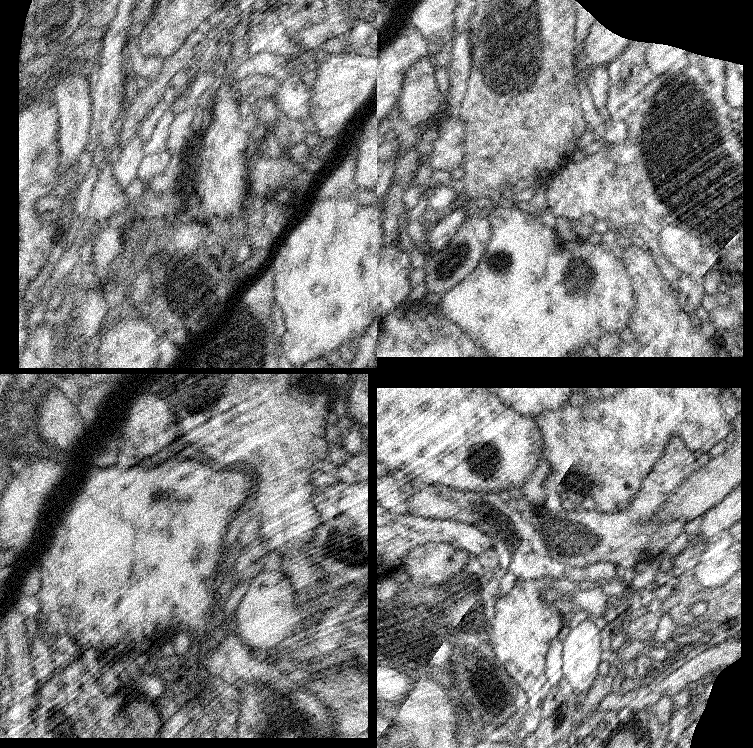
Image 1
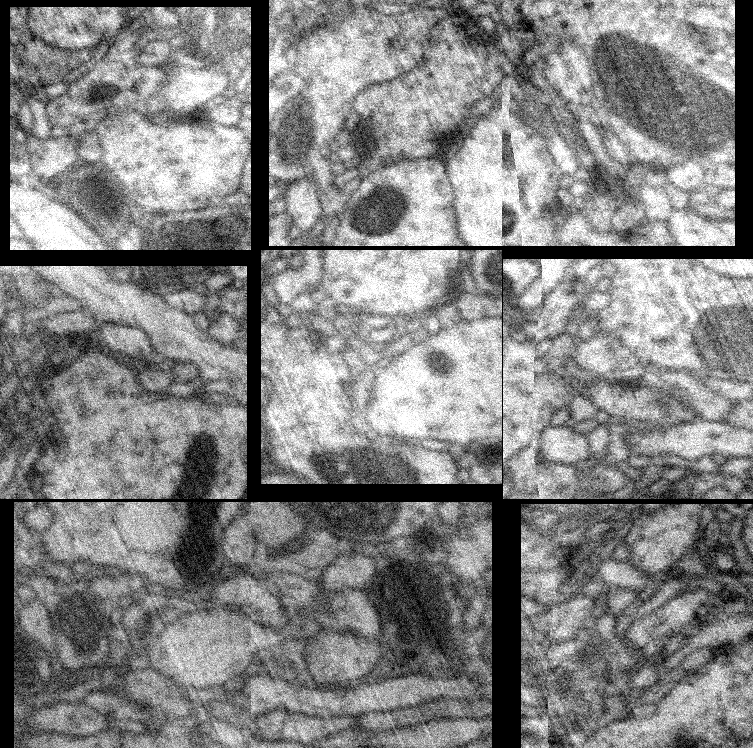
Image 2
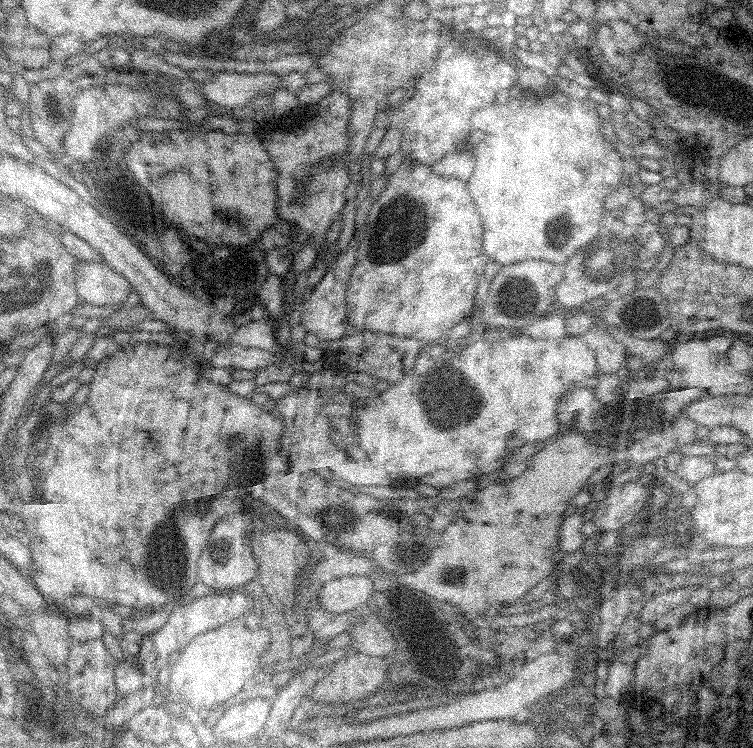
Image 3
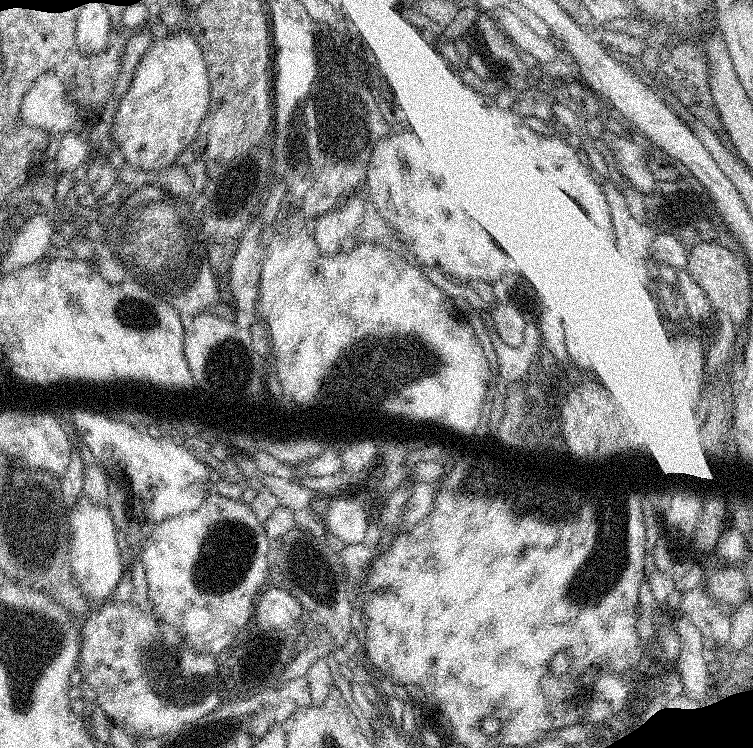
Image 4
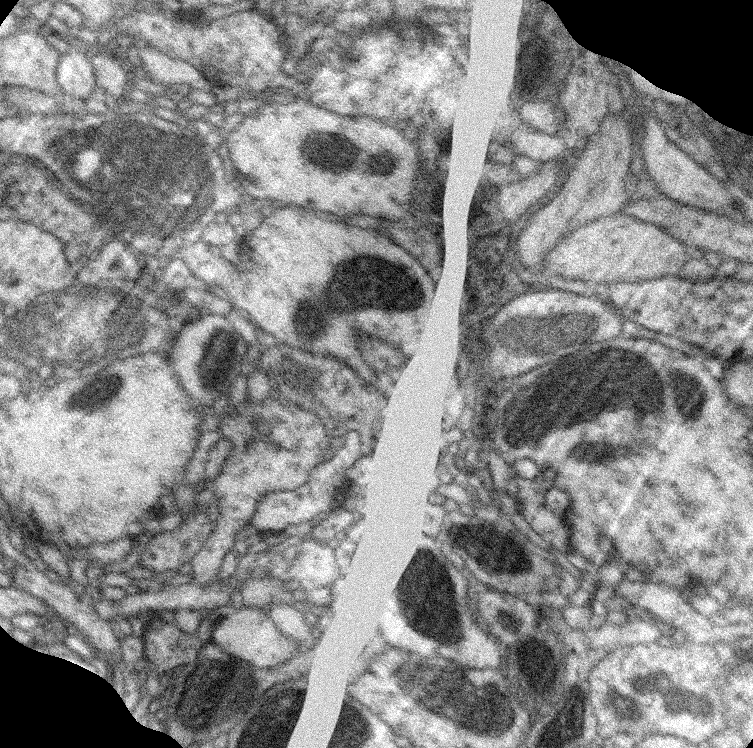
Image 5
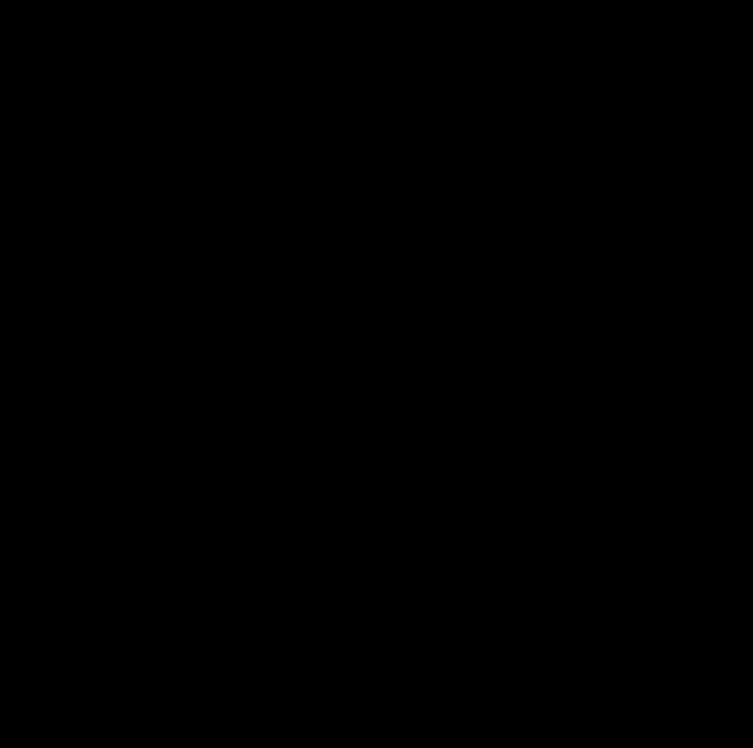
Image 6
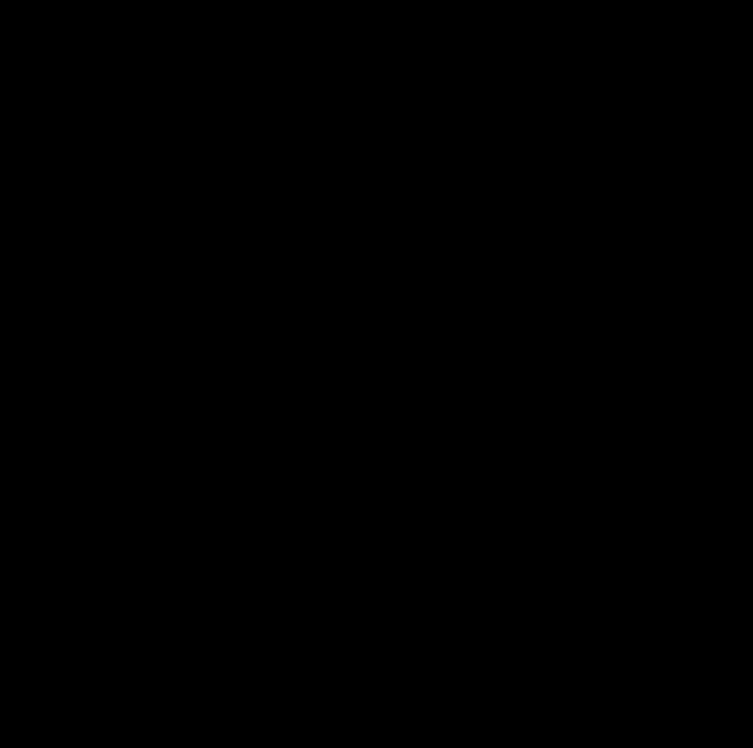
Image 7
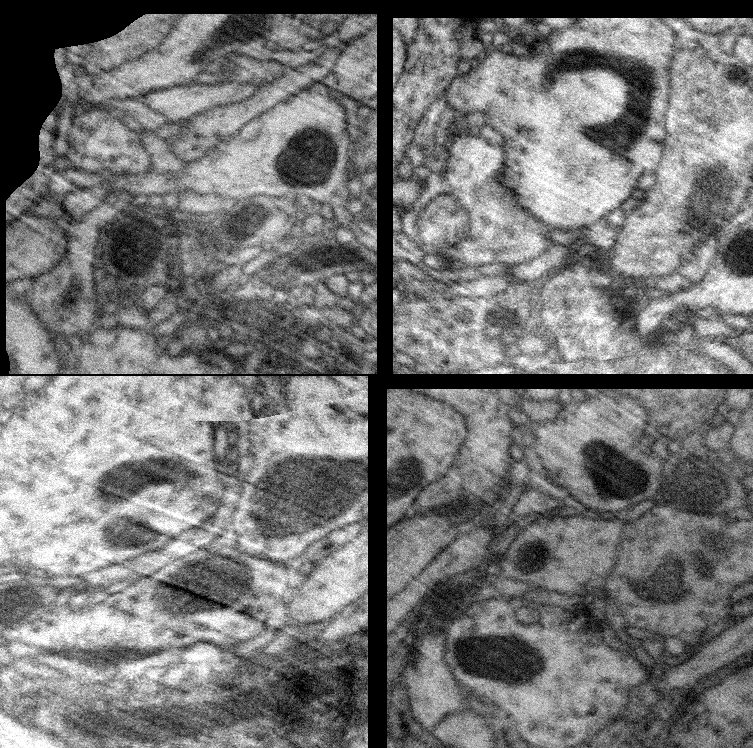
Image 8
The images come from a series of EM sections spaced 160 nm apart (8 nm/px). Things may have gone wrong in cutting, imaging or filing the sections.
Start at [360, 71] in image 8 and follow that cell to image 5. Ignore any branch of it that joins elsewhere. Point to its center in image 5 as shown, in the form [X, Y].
[249, 634]

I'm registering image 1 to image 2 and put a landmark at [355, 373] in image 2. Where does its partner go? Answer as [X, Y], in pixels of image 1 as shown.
[299, 389]

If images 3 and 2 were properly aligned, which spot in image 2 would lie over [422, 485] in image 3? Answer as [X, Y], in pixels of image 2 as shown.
[463, 444]

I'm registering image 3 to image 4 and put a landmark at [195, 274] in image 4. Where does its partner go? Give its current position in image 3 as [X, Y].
[591, 280]

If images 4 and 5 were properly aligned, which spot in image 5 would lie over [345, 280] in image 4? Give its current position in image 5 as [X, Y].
[261, 247]

